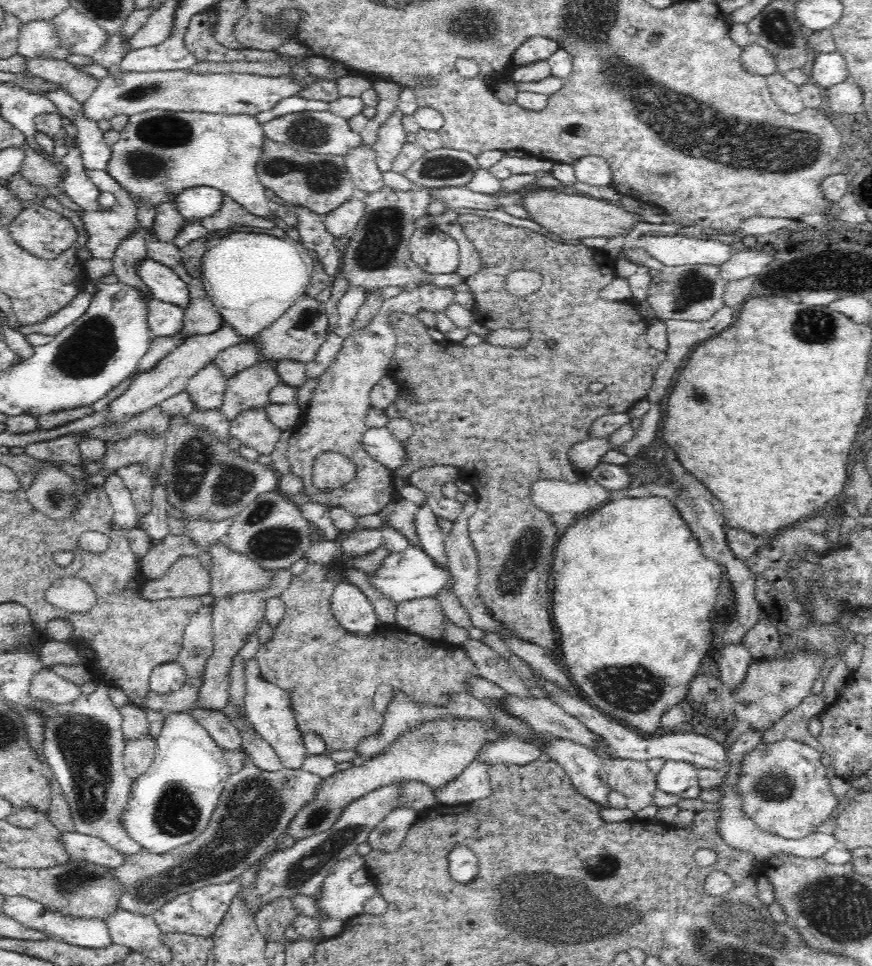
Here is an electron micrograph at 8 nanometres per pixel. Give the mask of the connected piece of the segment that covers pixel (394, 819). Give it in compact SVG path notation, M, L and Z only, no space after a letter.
M397 807L374 827L368 835L367 843L373 849L384 852L398 850L412 824L418 820L418 816L419 812L414 809Z

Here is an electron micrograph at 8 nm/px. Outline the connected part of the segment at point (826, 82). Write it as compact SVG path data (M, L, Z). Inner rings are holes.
M822 52L816 54L812 66L811 81L827 89L830 86L849 80L844 55L836 52Z

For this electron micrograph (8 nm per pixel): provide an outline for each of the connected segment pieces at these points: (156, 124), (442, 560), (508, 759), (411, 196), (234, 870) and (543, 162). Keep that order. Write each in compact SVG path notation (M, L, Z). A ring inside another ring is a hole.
M149 110L146 112L141 112L138 114L133 114L129 116L127 125L120 131L119 140L111 146L112 156L108 162L107 171L110 173L112 178L116 179L128 193L132 200L136 202L138 206L142 201L144 203L150 203L150 205L156 205L163 202L168 202L176 196L180 191L184 189L192 188L193 186L212 186L220 189L224 195L228 195L233 198L242 208L246 208L250 214L254 216L262 216L262 218L268 218L268 220L274 220L276 215L272 213L274 211L275 201L266 197L266 188L261 183L258 178L256 165L258 159L260 158L262 147L264 144L265 132L263 131L262 124L258 122L255 116L250 116L249 114L214 114L208 112L174 112L171 110Z
M424 503L417 508L415 527L420 547L434 560L436 566L444 568L448 564L444 546L445 534L438 526L437 519L432 507Z
M507 737L489 743L477 757L478 762L491 766L498 763L526 765L540 759L541 748L528 744L520 738Z
M382 186L380 190L366 195L363 199L366 205L364 216L360 219L358 226L350 235L350 240L346 250L341 258L341 272L338 276L346 277L352 288L388 288L388 286L404 287L405 289L414 288L416 285L434 285L442 289L456 289L460 284L465 282L463 277L457 273L451 274L430 274L425 272L412 259L409 242L414 234L415 222L417 218L427 214L428 205L431 203L431 196L428 189L415 188L407 190L394 190L389 186Z
M246 754L245 757L243 770L228 778L219 804L216 806L208 826L200 836L192 839L192 842L188 842L188 844L157 856L142 848L138 854L130 855L120 868L114 869L112 875L124 887L119 898L120 909L148 916L180 894L186 894L212 884L227 884L237 881L248 868L254 866L268 852L268 848L274 844L274 840L280 834L287 832L288 825L294 820L296 814L316 798L316 791L323 781L316 774L290 768L265 772L254 764L249 755Z
M503 156L489 171L500 180L510 178L514 174L537 174L550 173L555 160L539 159L536 157Z

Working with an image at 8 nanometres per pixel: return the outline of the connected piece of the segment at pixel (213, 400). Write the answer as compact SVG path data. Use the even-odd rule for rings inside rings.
M210 362L187 381L185 390L192 397L195 410L221 410L226 384L220 369Z

